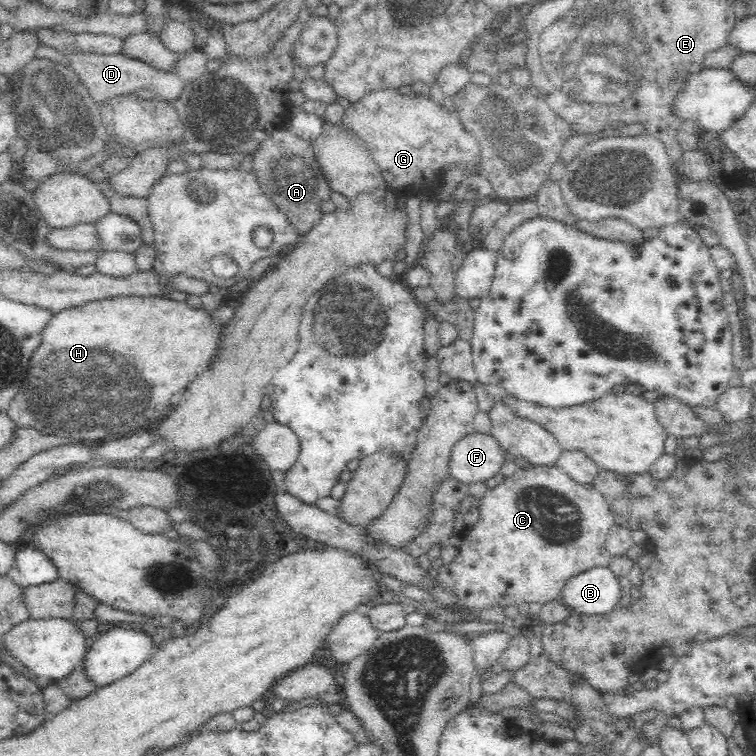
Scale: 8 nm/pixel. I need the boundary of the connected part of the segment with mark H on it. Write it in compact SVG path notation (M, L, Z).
M118 296L109 299L102 299L91 303L83 304L79 307L57 312L49 320L42 335L41 343L38 345L36 354L32 356L30 370L23 385L16 393L16 396L10 402L6 412L8 416L22 428L33 428L38 432L50 432L50 436L58 436L58 438L66 438L70 442L82 442L84 440L101 440L111 441L118 440L127 434L150 429L166 414L166 411L172 407L170 398L172 394L185 390L187 386L205 370L210 368L210 363L217 358L218 351L221 350L221 344L225 343L224 324L218 324L210 318L210 312L204 311L203 307L193 308L186 301L174 301L166 297L159 296Z

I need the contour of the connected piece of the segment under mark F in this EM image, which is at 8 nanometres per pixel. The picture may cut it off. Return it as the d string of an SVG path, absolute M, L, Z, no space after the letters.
M472 431L453 446L448 475L464 484L485 483L501 473L507 458L490 434Z

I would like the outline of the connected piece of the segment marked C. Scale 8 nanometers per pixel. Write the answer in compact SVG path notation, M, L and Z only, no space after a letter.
M528 464L526 468L520 468L512 478L505 478L502 483L485 492L484 496L481 498L481 504L479 506L479 519L474 526L467 527L459 535L462 546L460 546L458 554L454 557L454 560L452 560L451 563L444 563L443 566L440 566L438 576L433 580L438 583L438 587L442 587L442 591L446 591L446 594L453 596L457 608L469 609L473 613L492 607L518 607L521 603L527 603L528 605L531 603L540 603L541 605L544 605L546 602L557 600L559 598L562 586L566 584L566 580L571 576L590 570L590 568L600 566L606 567L608 565L611 554L606 550L605 545L608 534L614 526L614 515L612 515L604 496L598 492L593 483L580 484L578 481L574 481L574 478L570 477L566 472L557 468L555 464L552 466L536 466Z

